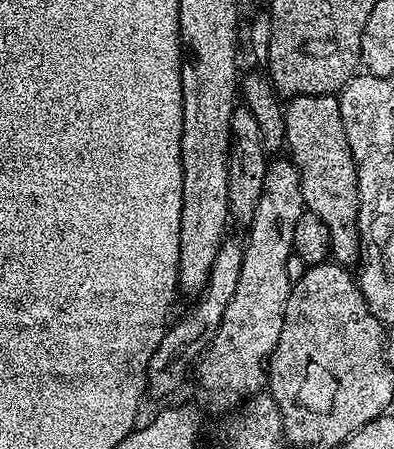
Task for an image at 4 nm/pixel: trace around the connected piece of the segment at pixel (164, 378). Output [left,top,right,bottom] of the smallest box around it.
[147,240,243,398]

